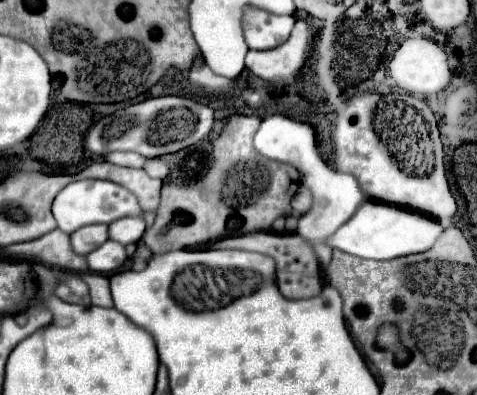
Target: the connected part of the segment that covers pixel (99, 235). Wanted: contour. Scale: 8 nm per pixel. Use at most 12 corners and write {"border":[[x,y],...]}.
{"border":[[86,225],[70,235],[78,255],[108,241],[108,225]]}

